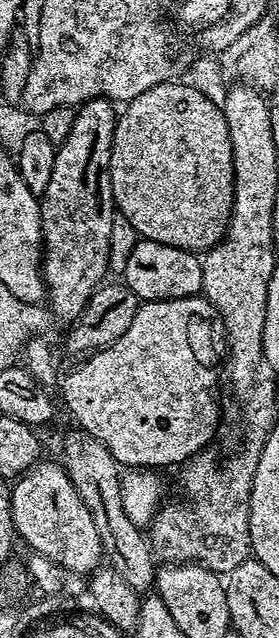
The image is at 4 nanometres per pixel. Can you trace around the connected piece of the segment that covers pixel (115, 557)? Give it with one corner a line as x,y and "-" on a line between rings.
78,427
72,430
72,433
63,437
61,464
77,487
77,493
81,495
85,507
89,507
93,523
97,523
97,535
101,535
103,552
110,568
115,569
129,583
129,587
133,587
140,595
146,594
155,584
157,558
148,534
129,519
122,506
121,466
100,441
93,439
93,435

